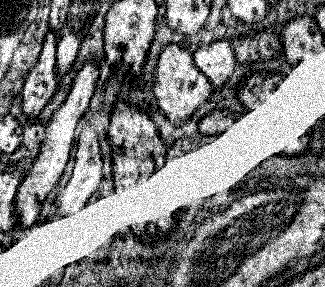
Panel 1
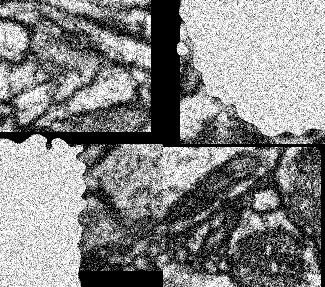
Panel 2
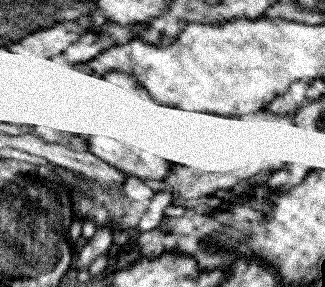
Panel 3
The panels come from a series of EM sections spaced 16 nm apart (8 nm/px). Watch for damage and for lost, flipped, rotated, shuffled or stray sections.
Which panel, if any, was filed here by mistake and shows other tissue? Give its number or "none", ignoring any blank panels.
1

